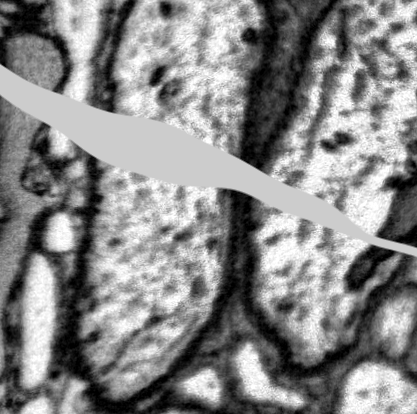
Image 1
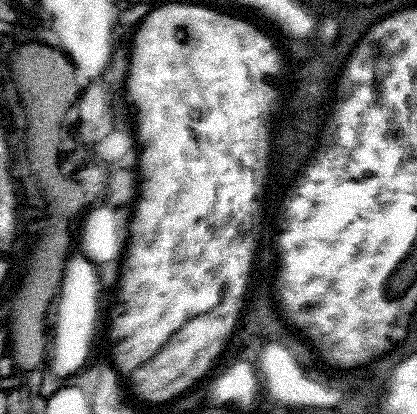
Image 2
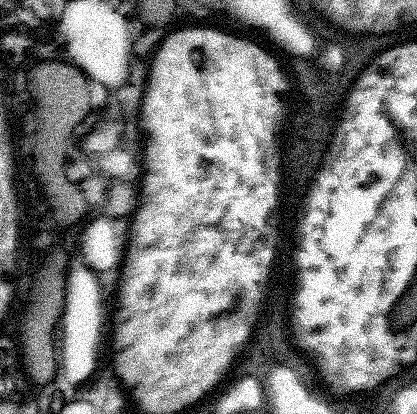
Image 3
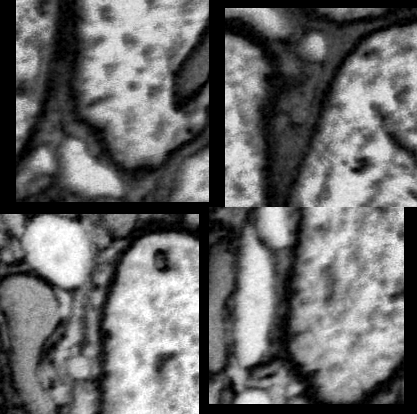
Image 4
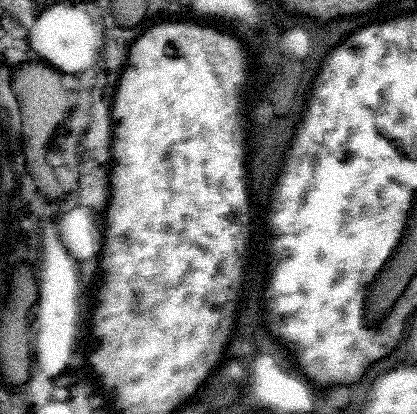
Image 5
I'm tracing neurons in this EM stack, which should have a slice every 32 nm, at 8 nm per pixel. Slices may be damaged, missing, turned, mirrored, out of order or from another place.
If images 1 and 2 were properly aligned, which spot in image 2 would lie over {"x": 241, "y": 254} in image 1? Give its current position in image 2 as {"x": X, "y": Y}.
{"x": 267, "y": 250}

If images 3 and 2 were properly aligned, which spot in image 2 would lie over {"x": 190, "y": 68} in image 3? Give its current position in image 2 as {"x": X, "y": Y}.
{"x": 174, "y": 48}

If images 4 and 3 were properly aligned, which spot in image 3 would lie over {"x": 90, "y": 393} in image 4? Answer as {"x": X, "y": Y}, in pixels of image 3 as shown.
{"x": 125, "y": 189}

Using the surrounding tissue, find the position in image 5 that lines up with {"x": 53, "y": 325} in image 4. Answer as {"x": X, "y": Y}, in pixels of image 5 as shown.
{"x": 63, "y": 111}

